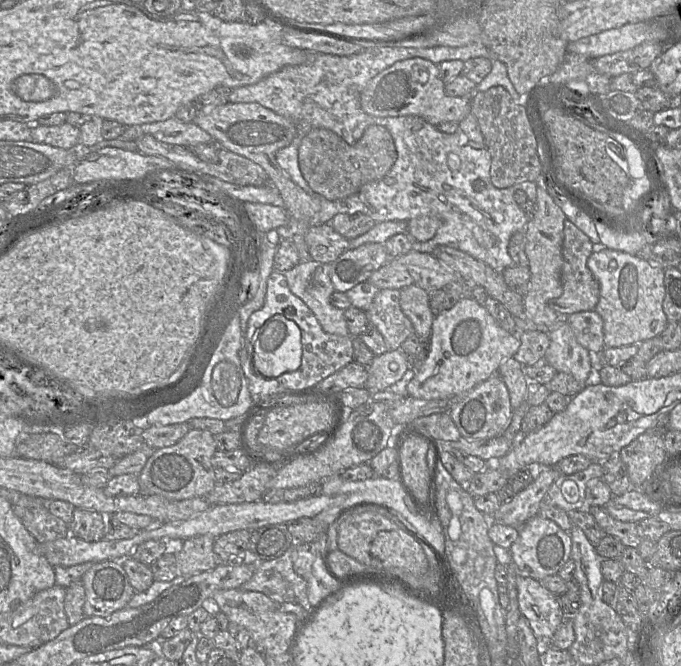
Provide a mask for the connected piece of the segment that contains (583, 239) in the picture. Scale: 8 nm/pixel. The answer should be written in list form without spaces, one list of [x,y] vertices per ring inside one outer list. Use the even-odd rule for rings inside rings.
[[[566,219],[562,244],[563,265],[561,269],[561,284],[563,293],[560,297],[549,301],[549,307],[552,310],[562,315],[570,315],[595,309],[600,297],[600,285],[587,266],[587,261],[592,252],[593,243],[590,238],[570,220]]]

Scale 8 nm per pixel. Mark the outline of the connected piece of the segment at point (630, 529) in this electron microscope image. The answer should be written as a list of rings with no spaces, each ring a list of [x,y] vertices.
[[[587,507],[587,509],[606,534],[617,537],[626,547],[637,548],[642,542],[639,523],[615,519],[604,507]]]

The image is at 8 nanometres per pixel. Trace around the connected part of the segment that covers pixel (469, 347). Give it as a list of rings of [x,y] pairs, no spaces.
[[[465,298],[434,317],[430,345],[428,357],[407,386],[407,395],[410,397],[431,400],[467,395],[474,387],[497,374],[504,360],[514,357],[520,347],[520,334],[508,333],[496,323],[484,306],[473,298]]]

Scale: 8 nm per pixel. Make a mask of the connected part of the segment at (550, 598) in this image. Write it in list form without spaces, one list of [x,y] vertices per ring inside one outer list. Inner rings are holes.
[[[519,572],[516,585],[521,615],[528,620],[542,644],[549,642],[562,622],[559,596],[543,587],[540,580],[520,575]]]

